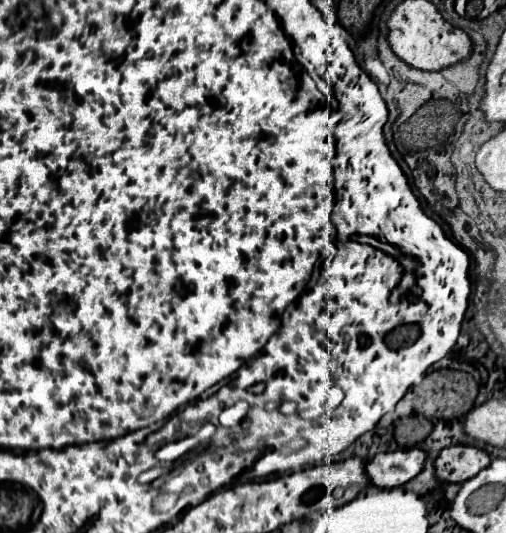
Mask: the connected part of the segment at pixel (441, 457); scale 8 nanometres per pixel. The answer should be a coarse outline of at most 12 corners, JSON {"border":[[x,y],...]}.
{"border":[[456,444],[438,452],[436,476],[466,482],[490,466],[490,454]]}

